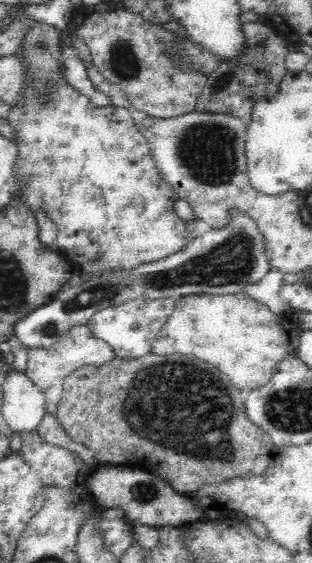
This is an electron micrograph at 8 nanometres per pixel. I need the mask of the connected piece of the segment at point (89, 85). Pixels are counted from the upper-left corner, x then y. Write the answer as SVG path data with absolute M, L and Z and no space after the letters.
M69 48L67 50L63 59L63 70L66 73L68 83L74 86L74 89L86 95L90 99L90 102L105 109L111 105L111 98L94 86L90 75L88 75L88 67L77 53L77 49Z

